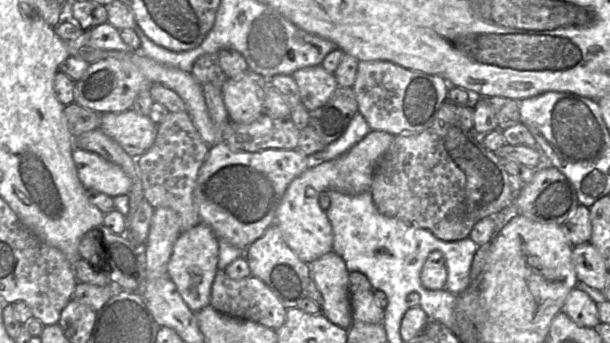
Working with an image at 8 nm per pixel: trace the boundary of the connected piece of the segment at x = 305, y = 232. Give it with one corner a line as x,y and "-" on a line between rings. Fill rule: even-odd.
371,130
342,156
306,169
289,184
278,206
275,223
279,226
285,243
303,262
310,264
333,251
333,230
326,211
320,207
320,193
336,190
357,195
371,191
377,164
393,137
385,131

